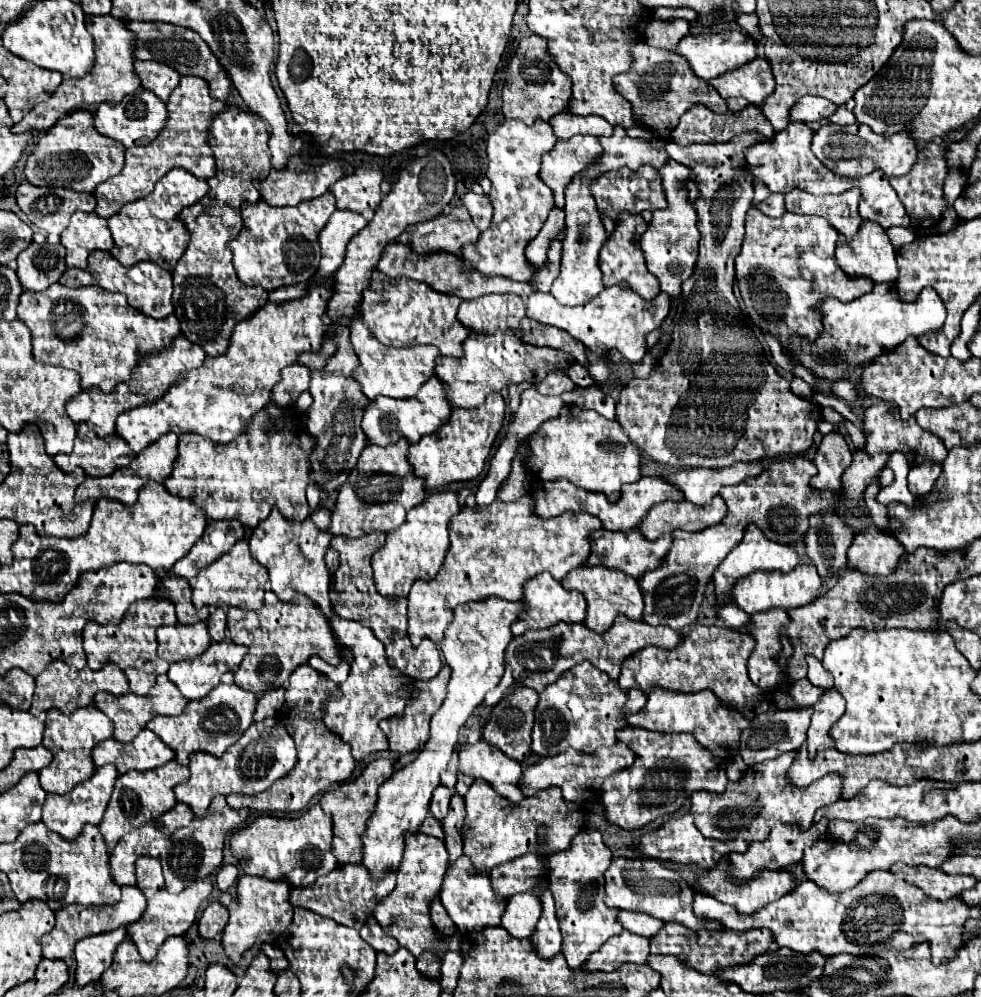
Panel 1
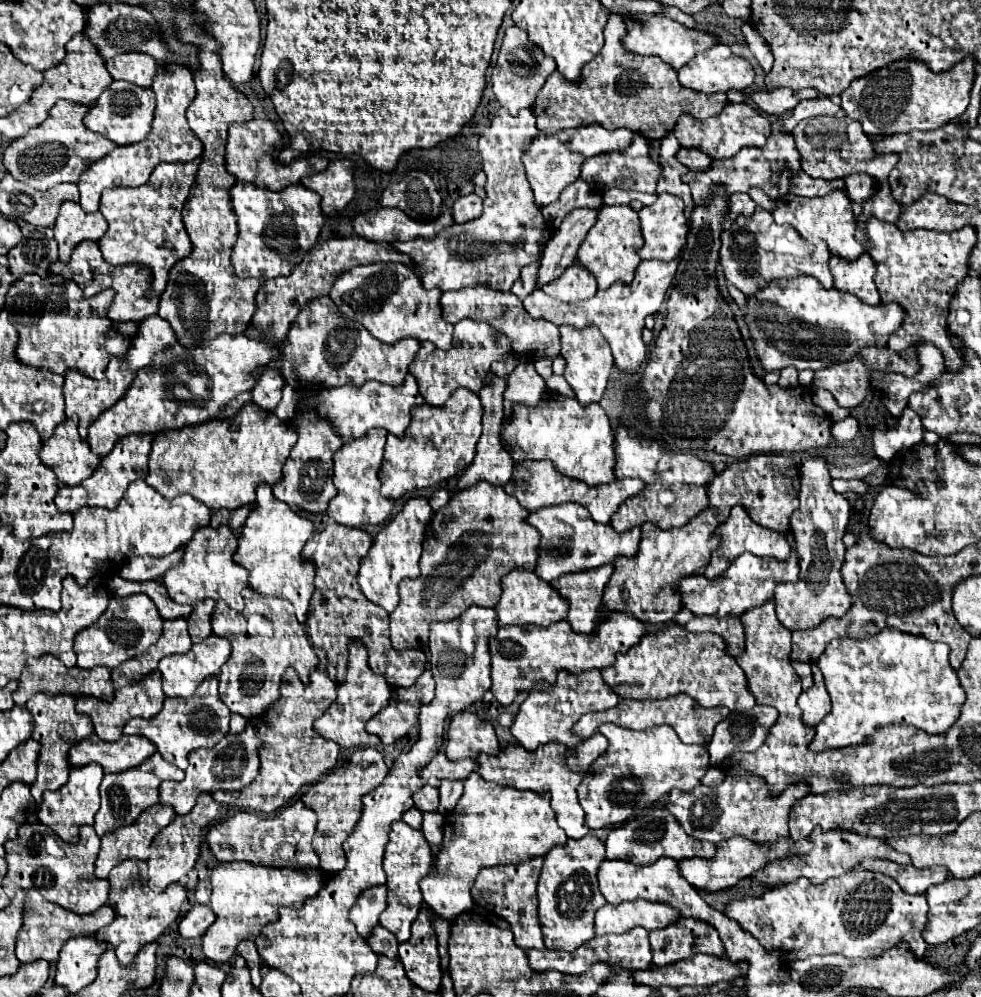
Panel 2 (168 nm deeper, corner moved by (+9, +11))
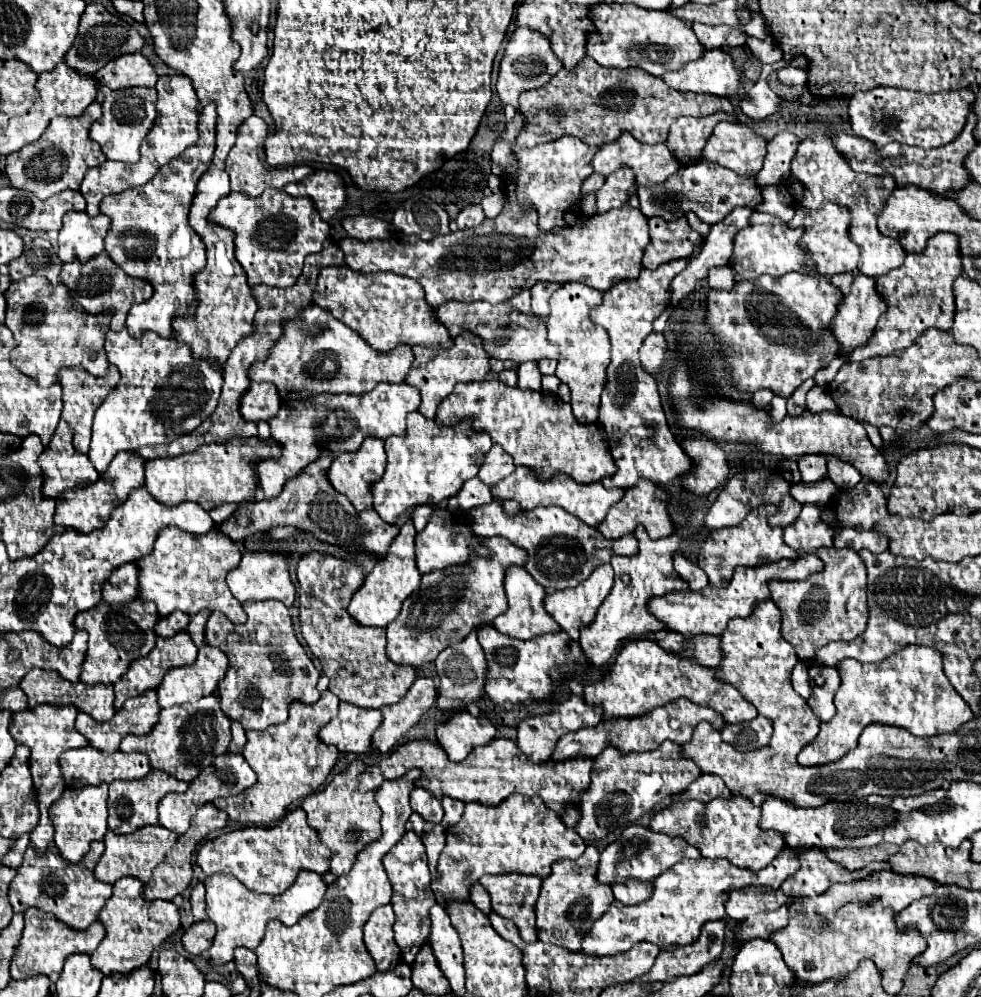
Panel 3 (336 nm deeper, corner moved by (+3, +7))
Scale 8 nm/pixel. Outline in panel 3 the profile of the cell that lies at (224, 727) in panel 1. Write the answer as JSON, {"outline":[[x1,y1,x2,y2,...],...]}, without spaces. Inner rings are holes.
{"outline":[[211,694,195,704,187,706,173,706,165,708,159,714,159,722,153,726,149,734,137,736,137,734,127,734,121,742,123,752,145,752,149,754,151,768,165,770,167,774,175,776,177,780,191,782,197,778,199,770,211,766,213,758,227,752,229,742,231,742,231,720,223,714,219,706,219,696]]}

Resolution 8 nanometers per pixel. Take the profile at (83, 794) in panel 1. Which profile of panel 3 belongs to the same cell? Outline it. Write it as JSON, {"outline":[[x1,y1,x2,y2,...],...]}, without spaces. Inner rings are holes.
{"outline":[[83,786,79,790,67,788,63,796,49,808,55,826,55,846,67,862,79,862,93,840,103,840,107,832,107,786]]}

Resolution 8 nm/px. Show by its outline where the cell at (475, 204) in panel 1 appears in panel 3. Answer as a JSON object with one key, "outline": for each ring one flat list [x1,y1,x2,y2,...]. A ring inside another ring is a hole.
{"outline":[[471,204,467,208,463,208,459,214,457,214,457,226,459,230,469,230,473,226,479,226,483,222,485,214,483,214,483,208,479,204]]}

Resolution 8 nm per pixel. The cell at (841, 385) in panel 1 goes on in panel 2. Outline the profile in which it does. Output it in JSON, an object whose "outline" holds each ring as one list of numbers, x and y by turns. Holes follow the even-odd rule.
{"outline":[[913,342,903,352,891,352,889,348,867,348,867,350,861,350,853,360,839,362,839,364,833,364,829,368,817,370,813,384,817,388,829,390,833,394,833,398,839,402,839,406,843,406,843,408,855,408,855,406,859,406,867,398,867,386,869,386,871,374,875,370,879,370,879,372,897,372,897,374,903,374,903,376,913,376,919,370,917,352,915,352,919,344,921,342]]}

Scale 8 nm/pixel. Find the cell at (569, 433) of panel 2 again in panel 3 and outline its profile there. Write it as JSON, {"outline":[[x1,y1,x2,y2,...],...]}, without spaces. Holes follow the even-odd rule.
{"outline":[[495,378,461,382,439,404,435,420,451,426,463,418,469,418,475,424,475,430,489,432,493,442,499,442,515,460,515,466,535,468,543,478,549,478,553,472,563,472,579,484,589,484,615,474,615,462,607,446,607,432,595,422,591,426,579,422,571,404,563,402,557,394,511,388]]}

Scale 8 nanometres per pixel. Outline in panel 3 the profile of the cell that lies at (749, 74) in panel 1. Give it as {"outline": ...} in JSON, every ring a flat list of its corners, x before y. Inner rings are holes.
{"outline":[[721,48,705,50,703,58,689,62,683,70,661,76,667,86,679,92,699,92,715,96,735,96,741,84,741,74,729,52]]}

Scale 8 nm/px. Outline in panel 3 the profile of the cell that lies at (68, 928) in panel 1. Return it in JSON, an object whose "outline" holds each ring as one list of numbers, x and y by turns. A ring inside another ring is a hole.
{"outline":[[31,908,25,912,25,928,11,962,11,976,19,980,19,978,35,976,35,974,49,976,53,972,61,972,65,958,69,954,77,954,77,952,91,954,99,946,101,940,103,940,103,924,99,920,95,920,87,930,71,930,63,926,63,922,59,922,51,912,41,912,41,910]]}

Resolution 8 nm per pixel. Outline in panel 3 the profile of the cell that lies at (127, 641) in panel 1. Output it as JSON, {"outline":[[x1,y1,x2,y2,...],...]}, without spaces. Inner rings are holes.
{"outline":[[137,598,125,604,107,604,101,602,99,606,85,610,83,614,75,616,75,626,89,632,89,650,83,662,81,682,85,684,115,684,131,666,133,660,147,656,149,650,155,646,155,622,159,614,155,614,155,606,151,602,139,602]]}

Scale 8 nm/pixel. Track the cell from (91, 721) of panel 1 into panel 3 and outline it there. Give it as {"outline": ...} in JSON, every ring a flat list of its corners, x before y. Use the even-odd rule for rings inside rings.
{"outline":[[51,704,37,706,35,710,17,712,13,716,13,724,11,724,13,738,17,740,17,744,25,744,31,748,29,766,31,766,31,776,33,776,35,788,39,792,39,812,41,812,39,824,31,832,31,844,41,852,45,852,53,844,53,826,51,826,51,818,49,818,49,806,55,800,59,800,65,790,59,756,71,748,89,746,87,740,83,738,83,734,79,734,79,730,75,730,75,716,77,716,75,706,51,706]]}

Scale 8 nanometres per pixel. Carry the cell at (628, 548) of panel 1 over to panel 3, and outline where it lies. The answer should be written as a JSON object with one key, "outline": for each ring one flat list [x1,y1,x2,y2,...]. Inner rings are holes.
{"outline":[[491,502,485,506,477,506,469,512,473,518,473,532,477,536,503,536,515,546,525,548,529,552,527,572,547,590,565,590,575,588,585,580,587,574,591,574,597,566,607,564,615,554,619,556,631,556,637,550,635,536,623,536,617,540,607,540,601,536,597,528,591,528,573,514,567,514,567,510,559,506,539,506,531,512,517,512,517,514,505,514,499,502]]}

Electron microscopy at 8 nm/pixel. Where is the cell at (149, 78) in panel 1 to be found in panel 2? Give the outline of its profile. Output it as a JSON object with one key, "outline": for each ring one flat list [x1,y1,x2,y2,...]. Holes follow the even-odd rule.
{"outline":[[117,54,115,58,105,60,105,68,113,74,113,80,125,80,137,86,149,88,153,74,157,72,157,62,149,54]]}

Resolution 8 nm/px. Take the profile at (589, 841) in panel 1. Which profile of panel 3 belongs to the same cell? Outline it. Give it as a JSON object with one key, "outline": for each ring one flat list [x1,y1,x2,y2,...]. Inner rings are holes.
{"outline":[[587,846,581,858,571,864,569,860,555,862,551,874,543,878,541,886,541,896,537,900,535,912,537,912,537,938,541,942,557,944,567,950,581,950,581,940,587,930,591,930,593,922,609,908,613,902,613,892,611,886,601,886,599,880,595,880,595,870,589,866,597,866,599,862,599,850,595,846],[581,866,581,868,579,868],[587,868,587,870,585,870]]}

